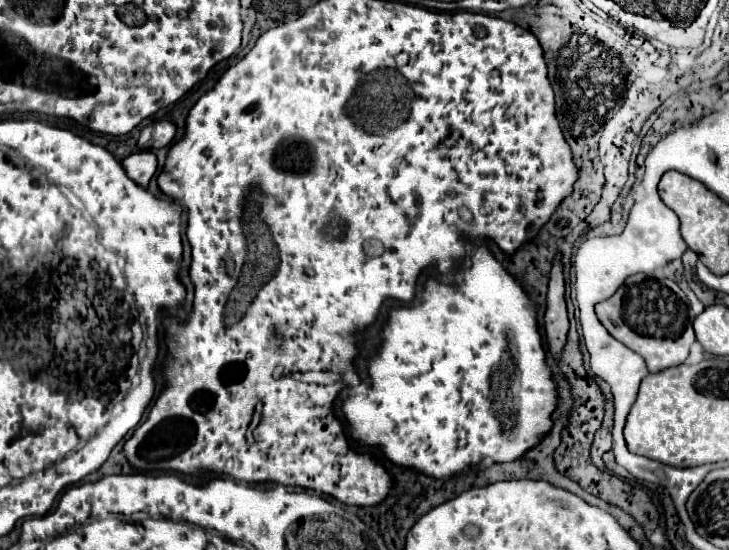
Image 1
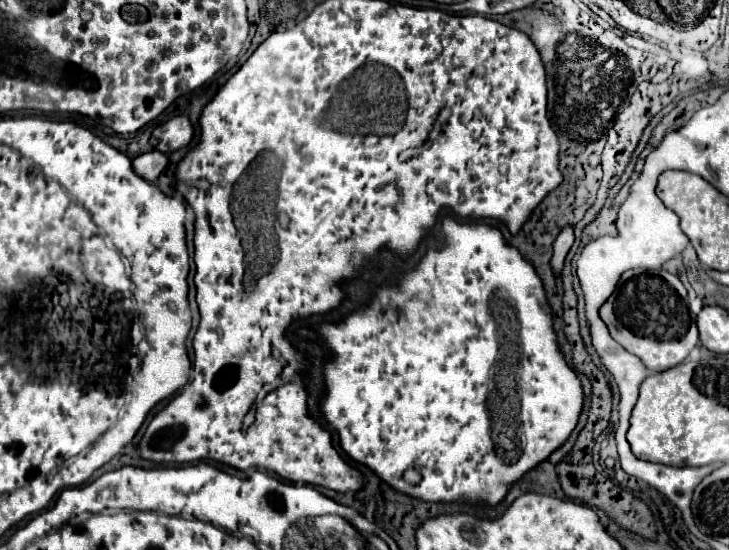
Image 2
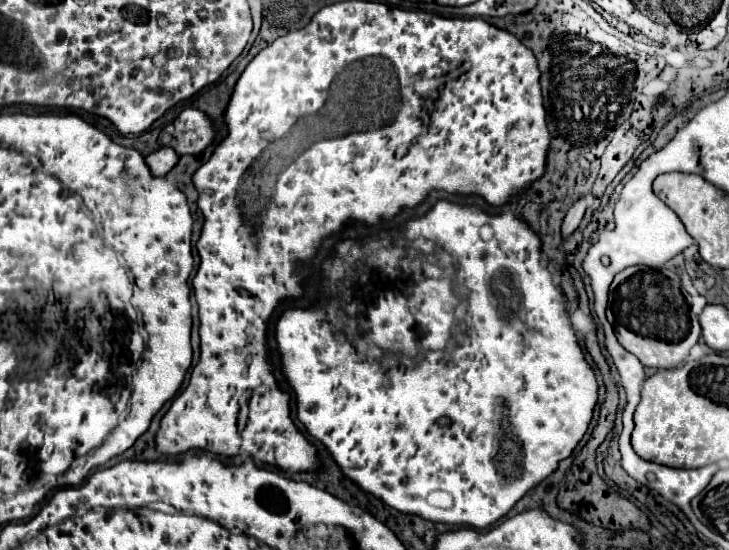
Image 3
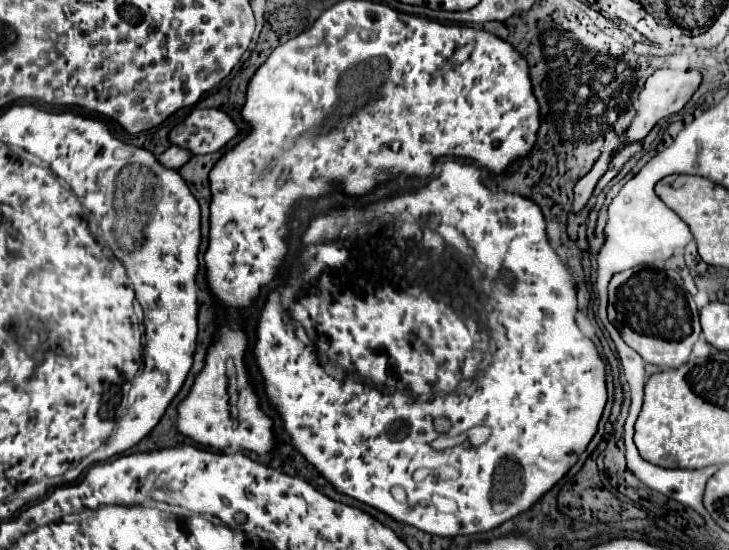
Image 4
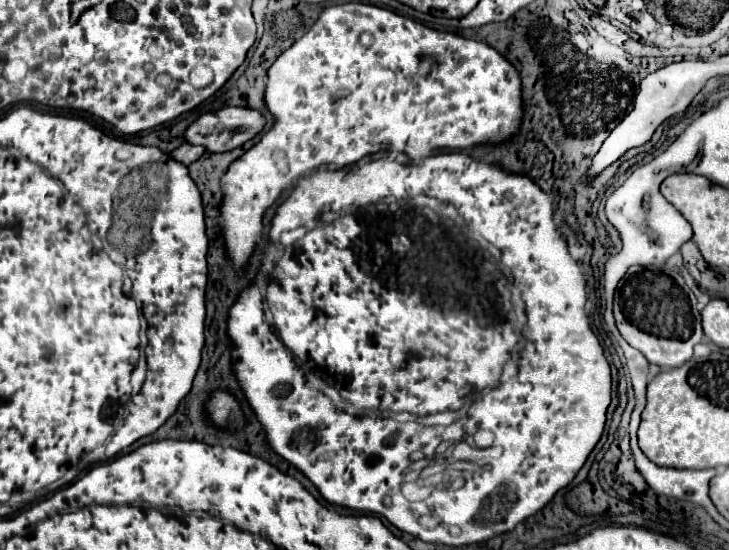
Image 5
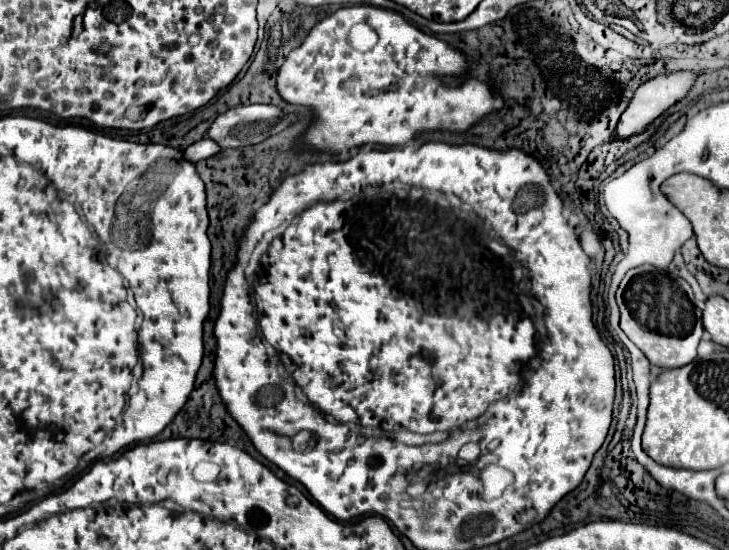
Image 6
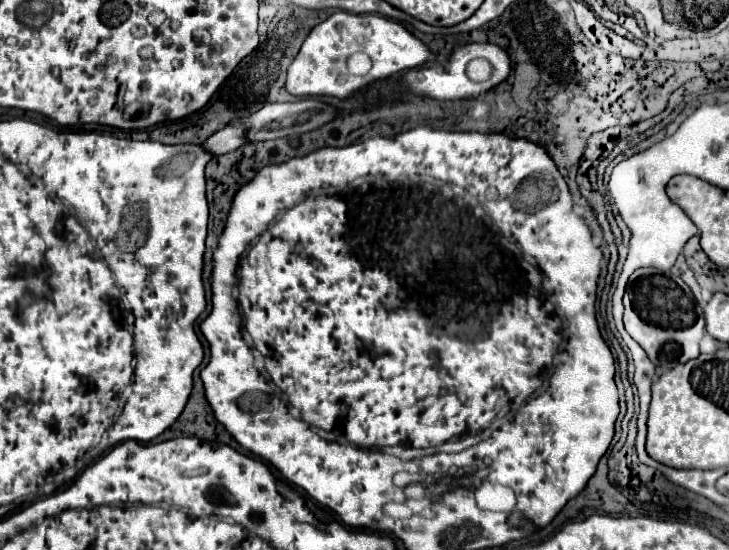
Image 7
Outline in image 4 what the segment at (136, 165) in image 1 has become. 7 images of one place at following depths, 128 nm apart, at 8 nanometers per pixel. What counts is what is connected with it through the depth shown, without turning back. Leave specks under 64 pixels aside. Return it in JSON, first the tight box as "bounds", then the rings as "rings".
{"bounds":[158,146,192,170],"rings":[[[170,146],[164,154],[158,156],[160,164],[164,164],[166,168],[172,168],[172,170],[178,170],[182,168],[188,160],[190,160],[192,152],[184,152],[184,148],[176,148],[176,146]]]}

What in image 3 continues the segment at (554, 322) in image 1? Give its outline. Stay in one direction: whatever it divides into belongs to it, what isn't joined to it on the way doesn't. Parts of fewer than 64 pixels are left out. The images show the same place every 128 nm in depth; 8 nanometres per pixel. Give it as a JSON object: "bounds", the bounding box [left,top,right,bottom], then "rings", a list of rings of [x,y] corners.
{"bounds":[562,198,586,236],"rings":[[[580,198],[576,204],[572,204],[572,208],[568,210],[568,214],[566,214],[566,218],[564,218],[562,236],[570,236],[570,234],[578,228],[578,224],[580,224],[584,212],[586,212],[586,198]]]}

